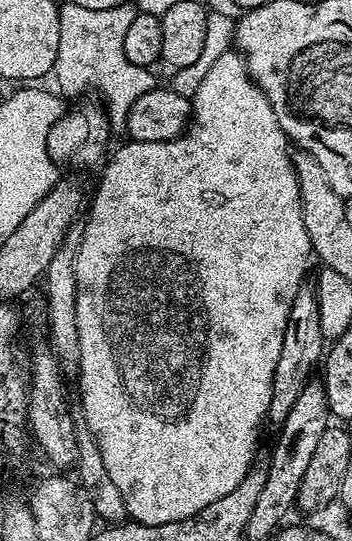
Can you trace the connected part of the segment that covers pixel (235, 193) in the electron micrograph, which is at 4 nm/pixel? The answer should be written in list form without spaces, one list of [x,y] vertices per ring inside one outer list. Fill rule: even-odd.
[[[230,50],[221,52],[208,65],[207,72],[200,77],[199,84],[195,87],[195,95],[190,96],[191,122],[187,124],[187,130],[182,135],[167,141],[149,141],[148,143],[127,141],[124,147],[116,149],[115,156],[113,156],[113,151],[110,158],[106,160],[105,166],[102,168],[103,176],[99,179],[99,188],[96,189],[95,196],[91,199],[91,212],[87,215],[87,223],[82,224],[83,236],[75,254],[75,272],[77,273],[75,308],[77,309],[77,337],[81,345],[77,382],[79,382],[79,403],[83,406],[81,418],[85,420],[87,428],[95,435],[97,445],[101,449],[101,461],[105,461],[105,469],[108,471],[113,485],[117,485],[117,493],[121,493],[121,497],[125,501],[128,516],[134,522],[145,525],[165,525],[169,521],[181,521],[185,517],[193,517],[198,511],[205,509],[205,505],[213,505],[213,501],[225,497],[225,493],[233,493],[233,489],[237,489],[237,485],[241,485],[241,481],[245,481],[245,477],[256,462],[255,442],[259,439],[259,426],[264,426],[267,417],[269,397],[273,389],[273,369],[277,369],[277,360],[281,354],[281,341],[285,338],[285,325],[289,321],[289,309],[293,309],[293,297],[297,297],[299,288],[304,286],[303,274],[307,271],[307,262],[312,262],[313,259],[309,233],[305,229],[305,217],[301,213],[301,189],[297,185],[293,151],[289,146],[287,134],[281,129],[281,125],[277,125],[277,113],[273,113],[273,105],[269,105],[269,97],[265,97],[263,90],[251,79],[243,56],[239,54],[238,50]]]

